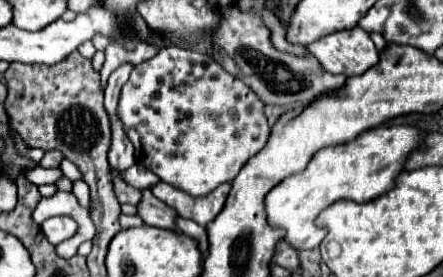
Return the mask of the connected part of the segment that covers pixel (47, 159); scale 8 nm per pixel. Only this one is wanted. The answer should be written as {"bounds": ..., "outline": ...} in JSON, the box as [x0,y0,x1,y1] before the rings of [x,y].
{"bounds":[40,150,64,168],"outline":[[[48,150],[44,154],[44,158],[40,160],[40,166],[44,166],[44,168],[58,168],[62,160],[64,160],[64,154],[60,154],[60,150]]]}

